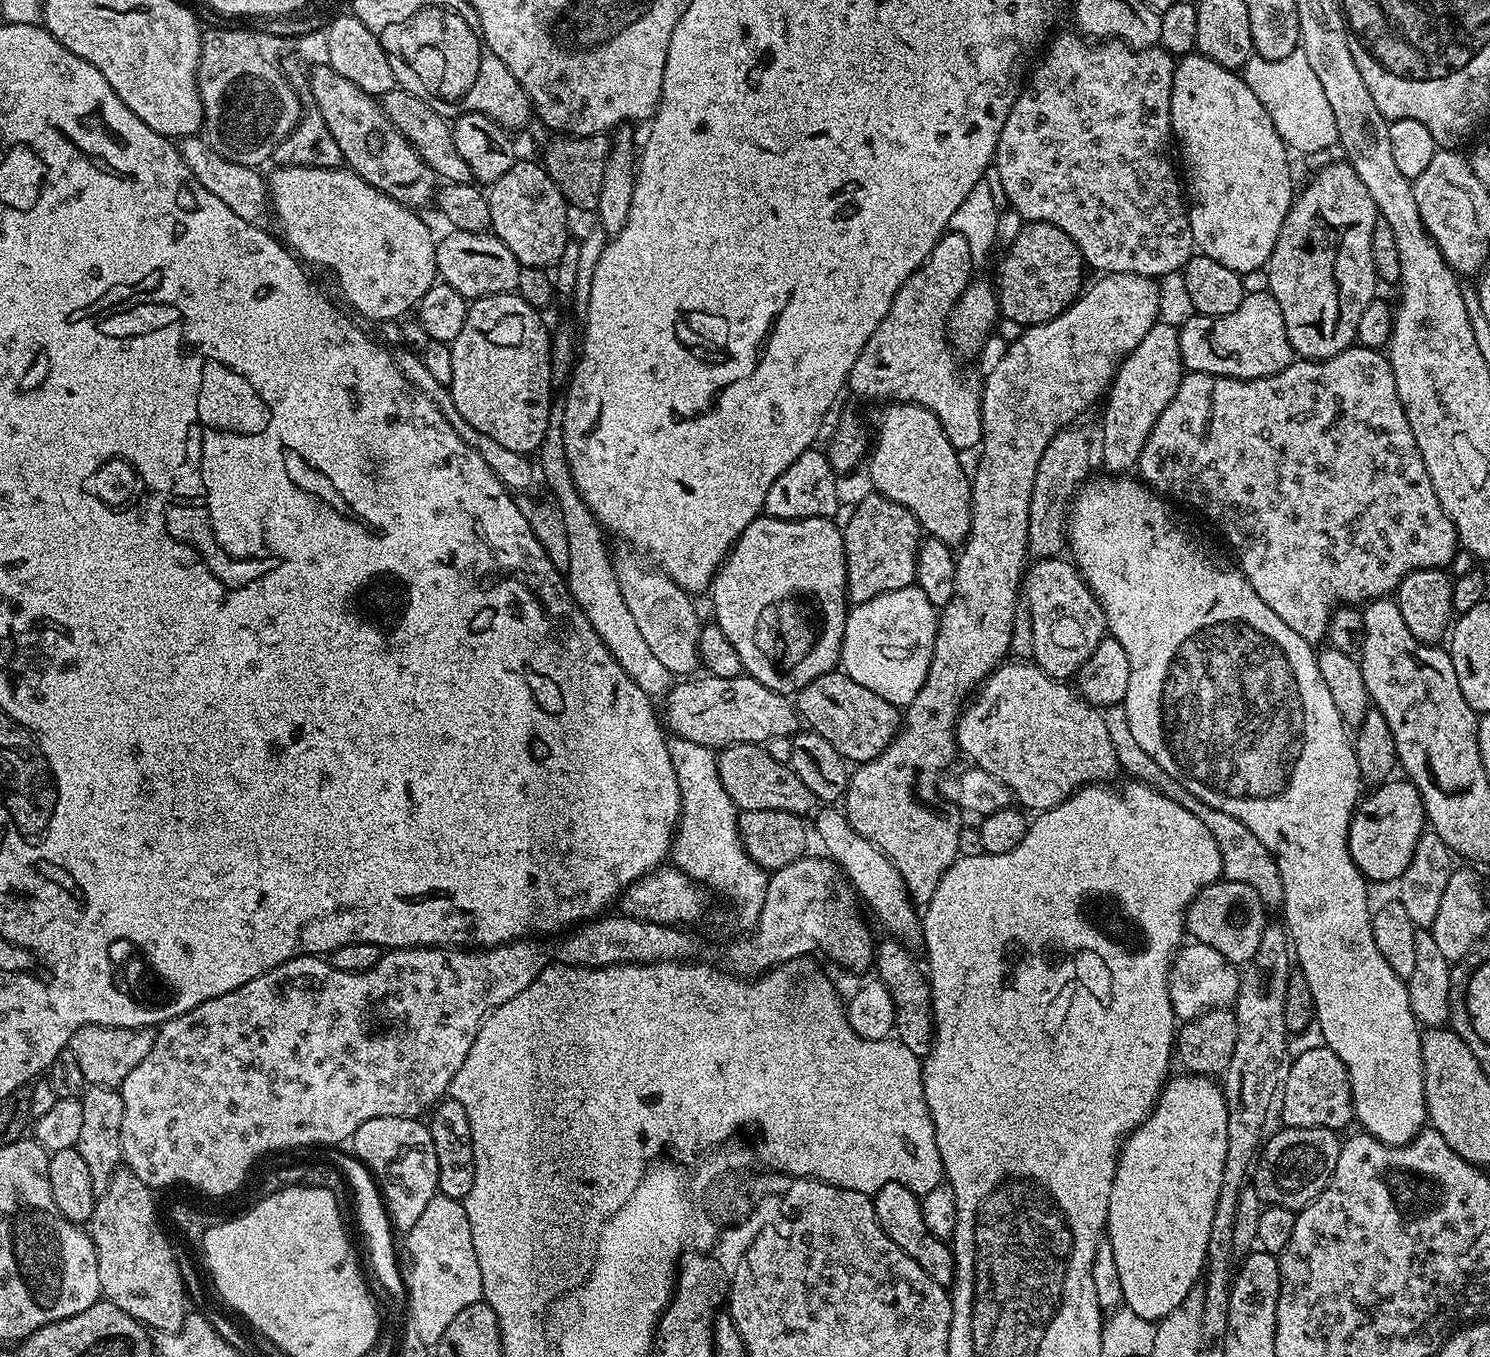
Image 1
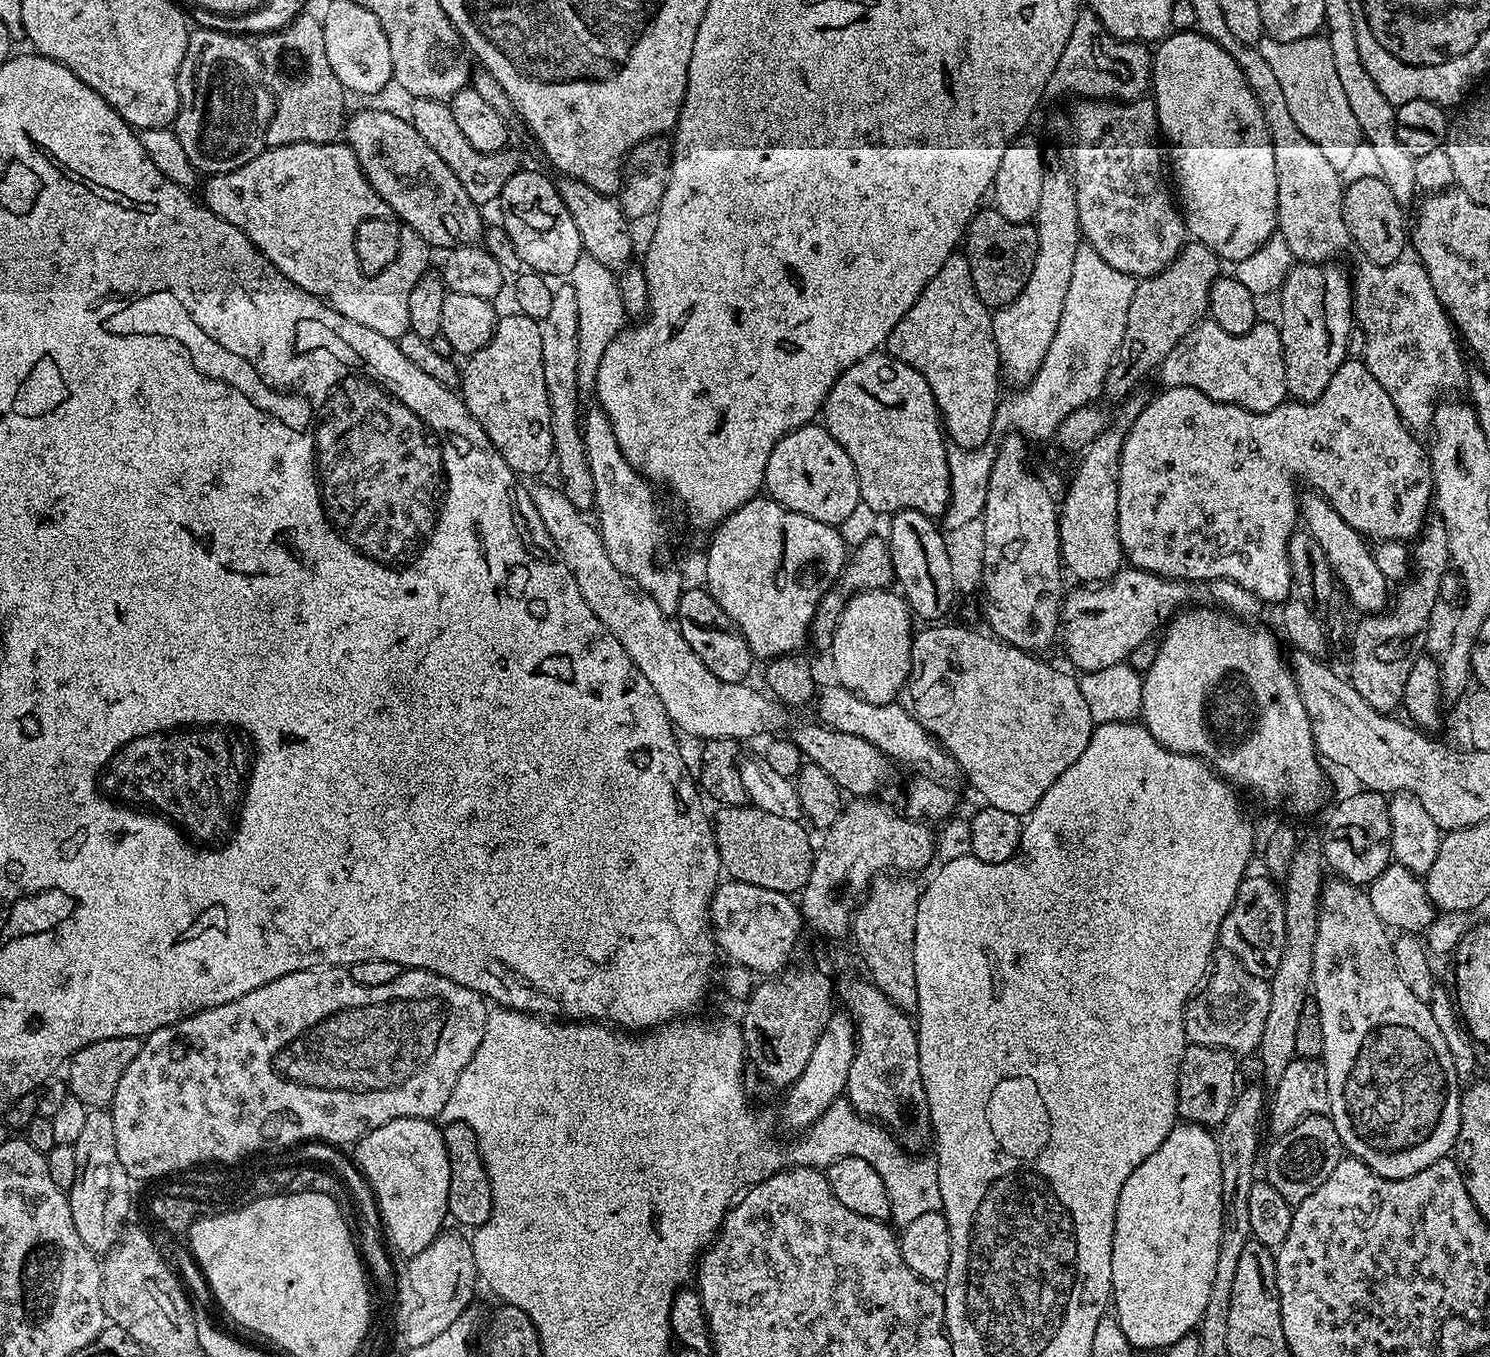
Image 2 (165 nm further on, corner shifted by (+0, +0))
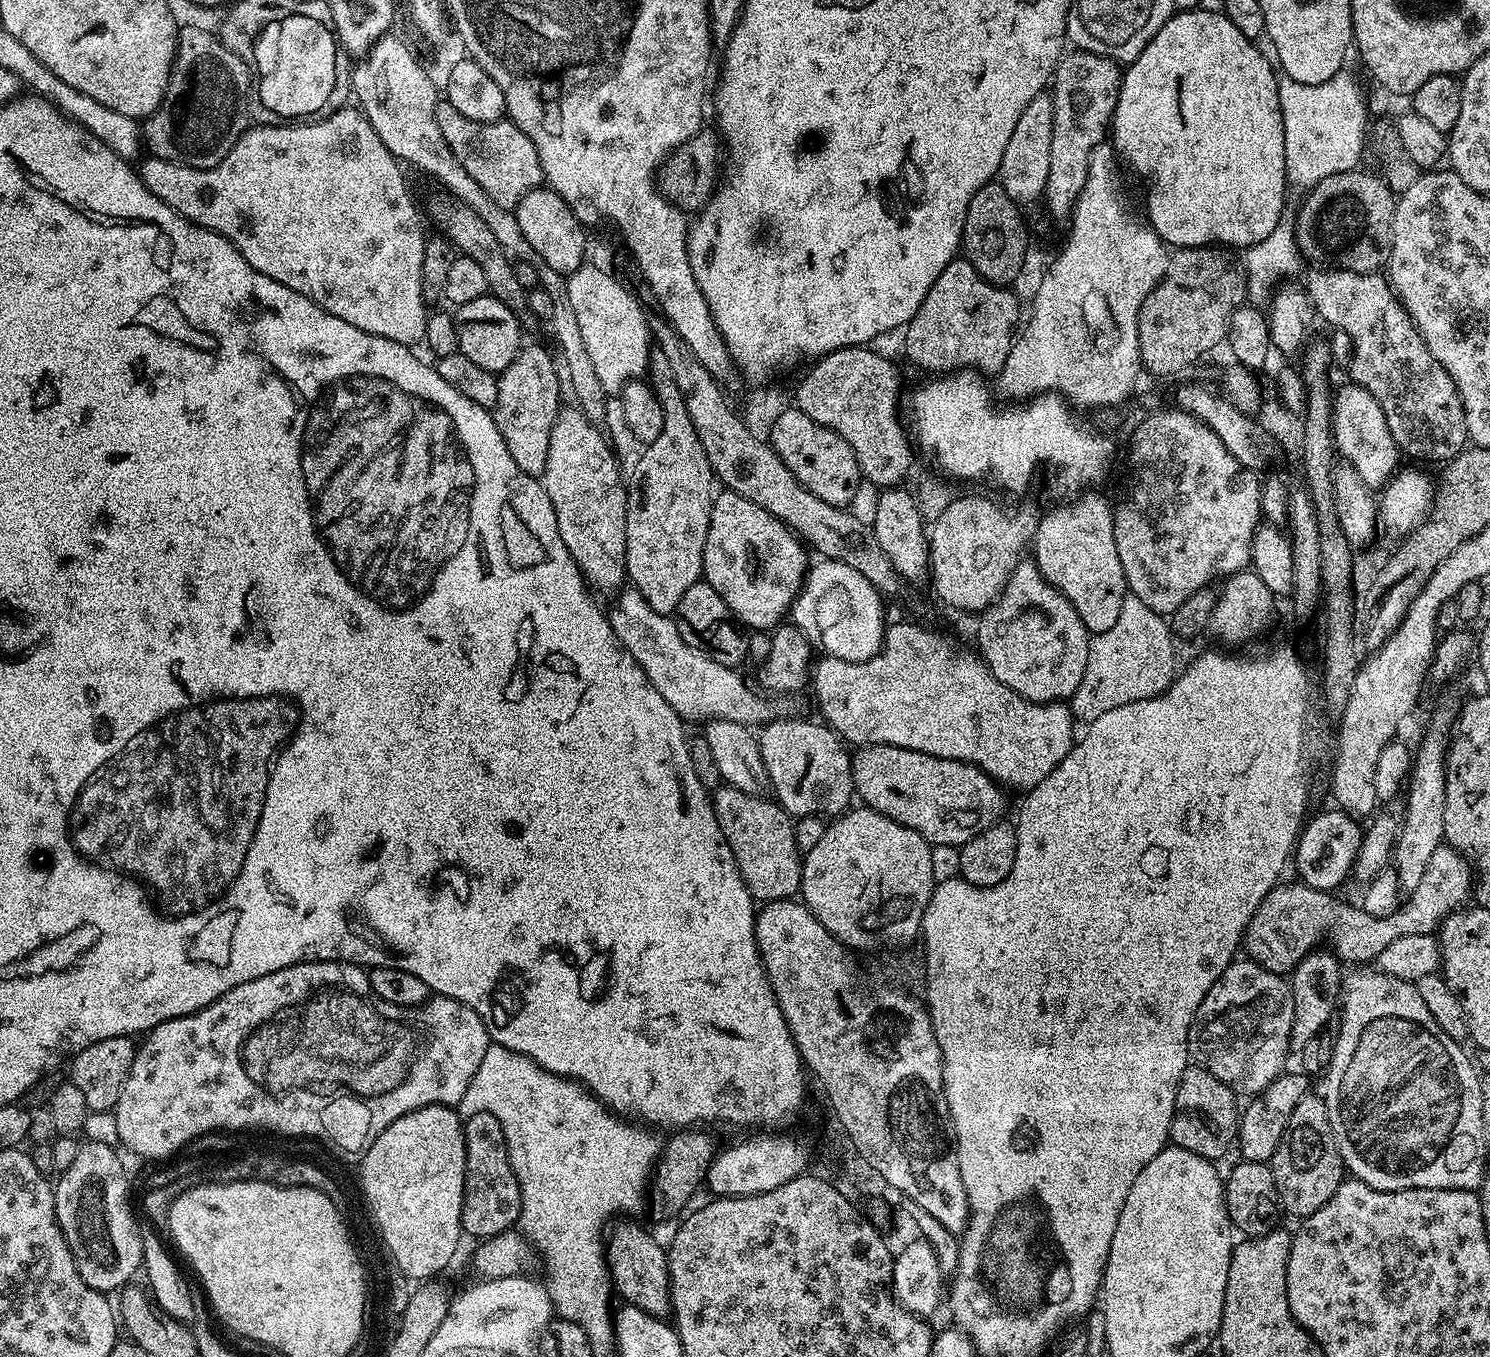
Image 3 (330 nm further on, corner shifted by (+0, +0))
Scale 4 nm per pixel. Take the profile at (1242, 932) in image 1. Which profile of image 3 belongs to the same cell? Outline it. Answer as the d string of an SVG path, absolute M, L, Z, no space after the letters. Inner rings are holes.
M1441 846L1438 850L1434 850L1434 855L1431 856L1421 881L1418 882L1418 886L1412 893L1407 895L1402 907L1386 918L1374 918L1370 914L1366 914L1363 907L1360 906L1354 908L1350 904L1339 904L1332 892L1314 890L1299 882L1284 883L1277 883L1276 887L1270 890L1270 894L1266 894L1266 898L1262 898L1258 910L1254 910L1254 918L1250 918L1244 931L1242 948L1243 951L1248 951L1245 952L1247 959L1261 964L1266 970L1288 974L1298 966L1298 962L1302 962L1302 958L1308 956L1309 952L1319 949L1321 947L1320 940L1326 939L1327 936L1332 939L1333 946L1331 945L1331 947L1341 961L1353 960L1356 966L1364 966L1367 965L1364 964L1367 960L1375 961L1382 954L1382 950L1386 949L1386 946L1404 935L1433 935L1448 915L1457 911L1465 903L1463 900L1467 896L1469 899L1474 888L1474 872L1469 861L1459 852L1447 846Z

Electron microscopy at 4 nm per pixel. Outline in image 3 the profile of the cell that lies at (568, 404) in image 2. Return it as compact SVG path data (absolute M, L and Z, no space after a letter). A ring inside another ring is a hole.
M561 407L556 415L542 483L558 518L558 534L562 534L562 542L566 542L566 550L580 567L589 589L616 594L625 587L628 570L626 480L623 475L620 477L616 456L604 441L603 434L596 429L599 427L586 419L579 407L571 407Z

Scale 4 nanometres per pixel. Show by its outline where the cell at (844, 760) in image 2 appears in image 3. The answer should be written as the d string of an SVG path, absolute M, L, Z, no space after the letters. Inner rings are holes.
M869 744L855 749L852 756L852 787L855 795L860 796L867 807L875 812L886 814L886 818L894 818L902 826L910 826L910 830L918 830L922 838L935 846L938 844L961 845L970 842L982 830L1001 823L1004 816L1005 789L997 784L981 768L967 764L961 760L938 758L934 754L922 754L918 750L906 750L898 746L885 744Z

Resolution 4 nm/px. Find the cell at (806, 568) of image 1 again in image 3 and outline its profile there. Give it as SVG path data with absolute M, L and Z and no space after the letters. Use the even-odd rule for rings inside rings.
M727 490L715 493L710 514L710 530L706 534L704 547L703 579L730 606L736 619L748 630L772 630L777 627L791 613L792 604L800 587L804 585L804 578L808 575L810 559L809 549L805 547L799 536L778 518L774 518L762 506L754 506L746 498Z

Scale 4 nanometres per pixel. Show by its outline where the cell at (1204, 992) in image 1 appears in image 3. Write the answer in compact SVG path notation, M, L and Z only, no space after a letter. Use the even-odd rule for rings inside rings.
M1237 958L1226 966L1226 970L1210 986L1202 1006L1194 1014L1188 1027L1188 1054L1199 1067L1210 1070L1218 1082L1226 1082L1237 1097L1257 1096L1270 1082L1274 1082L1285 1071L1290 1049L1290 1026L1294 1022L1294 998L1291 983L1281 973L1271 972L1247 958Z

